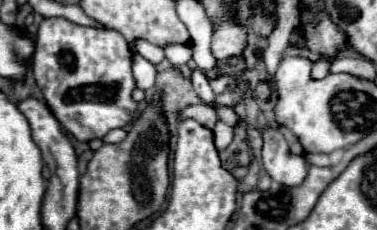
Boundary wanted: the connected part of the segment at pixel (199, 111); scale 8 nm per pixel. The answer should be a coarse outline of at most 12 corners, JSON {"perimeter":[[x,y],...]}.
{"perimeter":[[189,104],[181,108],[179,120],[193,118],[213,128],[217,112],[207,104]]}

